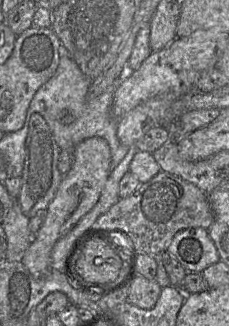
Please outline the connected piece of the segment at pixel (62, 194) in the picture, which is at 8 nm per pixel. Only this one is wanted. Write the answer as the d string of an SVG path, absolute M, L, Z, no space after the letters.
M90 137L75 147L71 169L63 175L57 192L45 211L43 222L21 260L34 277L41 278L49 274L51 252L55 243L65 236L98 202L111 172L110 162L110 147L108 142L101 137Z

